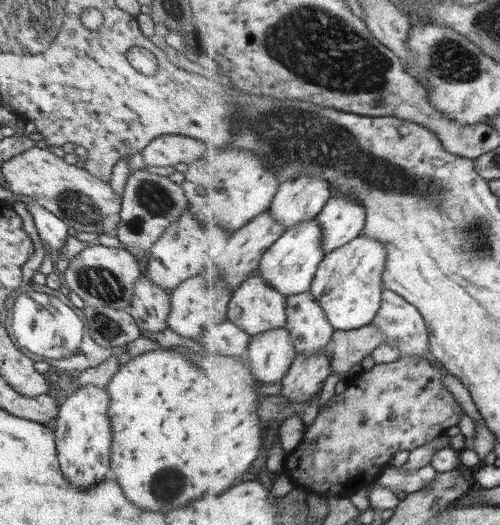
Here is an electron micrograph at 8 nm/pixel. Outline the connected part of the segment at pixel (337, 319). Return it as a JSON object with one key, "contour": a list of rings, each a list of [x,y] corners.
{"contour":[[[364,234],[357,236],[343,247],[325,255],[311,290],[316,300],[323,306],[328,320],[335,330],[354,330],[372,324],[381,310],[386,289],[385,276],[389,250],[374,237]]]}

